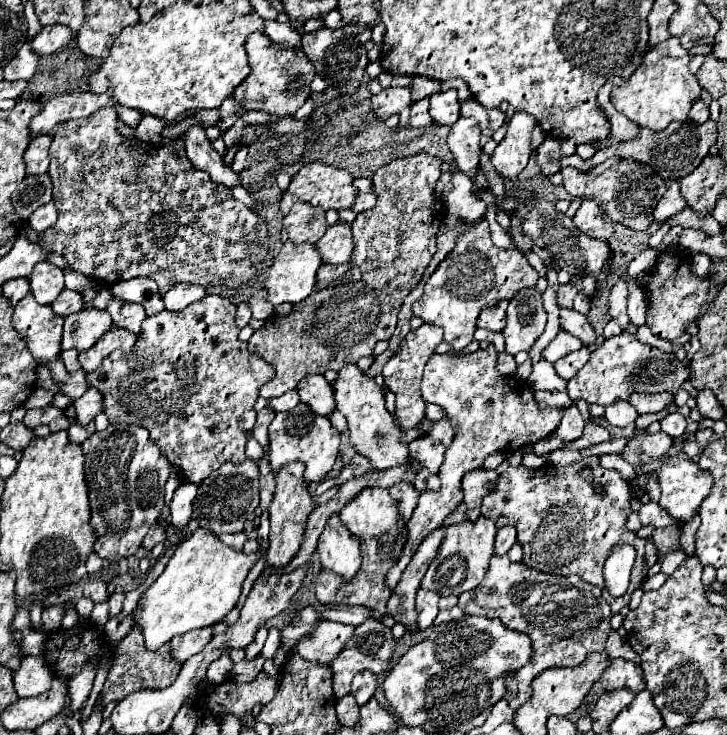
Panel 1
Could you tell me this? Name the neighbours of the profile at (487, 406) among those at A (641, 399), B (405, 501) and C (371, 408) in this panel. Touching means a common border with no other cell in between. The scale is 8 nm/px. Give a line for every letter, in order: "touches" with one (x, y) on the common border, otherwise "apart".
A: apart
B: touches (414, 508)
C: apart

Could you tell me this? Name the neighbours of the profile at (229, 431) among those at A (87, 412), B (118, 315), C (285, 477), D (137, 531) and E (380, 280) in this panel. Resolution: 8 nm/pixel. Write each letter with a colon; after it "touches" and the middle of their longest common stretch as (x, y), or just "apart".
A: touches (101, 394)
B: touches (141, 324)
C: apart
D: touches (150, 438)
E: touches (263, 360)

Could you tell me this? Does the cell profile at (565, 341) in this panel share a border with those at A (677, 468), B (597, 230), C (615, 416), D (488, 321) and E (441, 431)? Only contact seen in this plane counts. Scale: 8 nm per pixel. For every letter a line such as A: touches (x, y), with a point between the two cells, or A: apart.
A: apart
B: apart
C: apart
D: apart
E: apart

